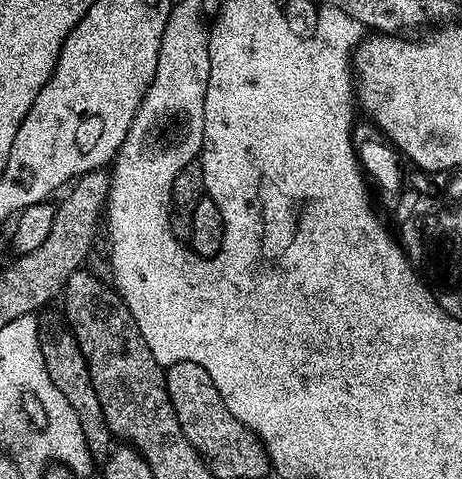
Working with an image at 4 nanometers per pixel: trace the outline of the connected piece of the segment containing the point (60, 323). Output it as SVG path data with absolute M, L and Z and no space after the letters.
M60 312L49 313L45 318L40 318L37 330L47 375L51 375L51 383L63 391L63 399L71 403L71 411L75 411L75 416L79 418L83 439L87 439L87 451L95 459L108 458L114 448L115 438L105 422L103 407L99 407L99 395L95 395L95 383L91 383L91 371L87 371L87 359L83 359L83 351L69 330L69 322Z

